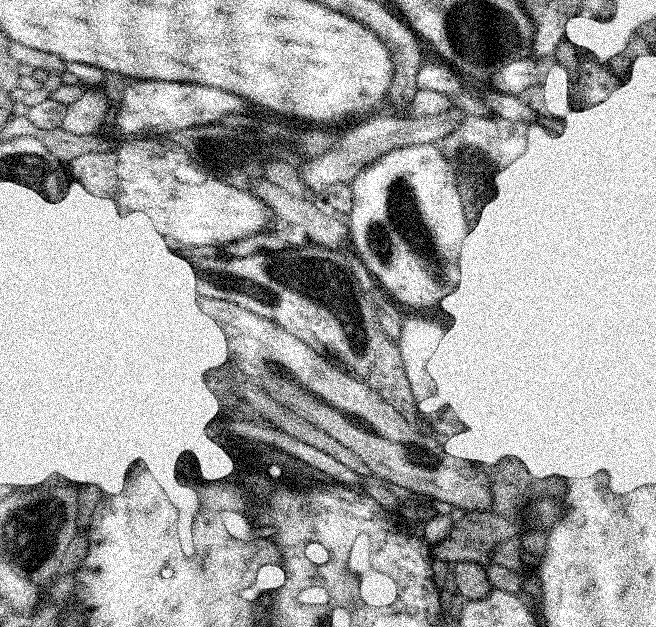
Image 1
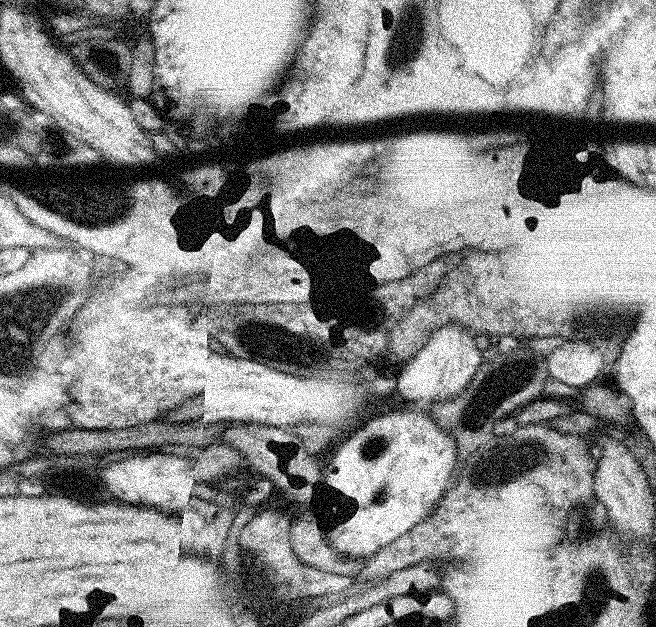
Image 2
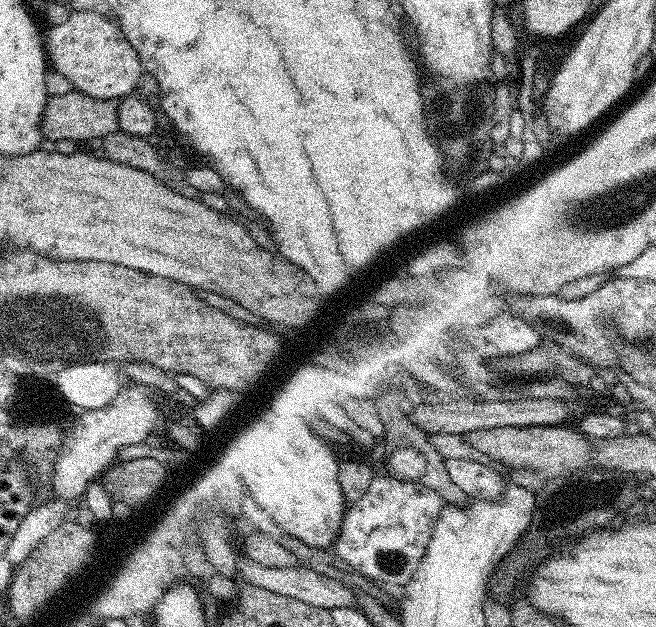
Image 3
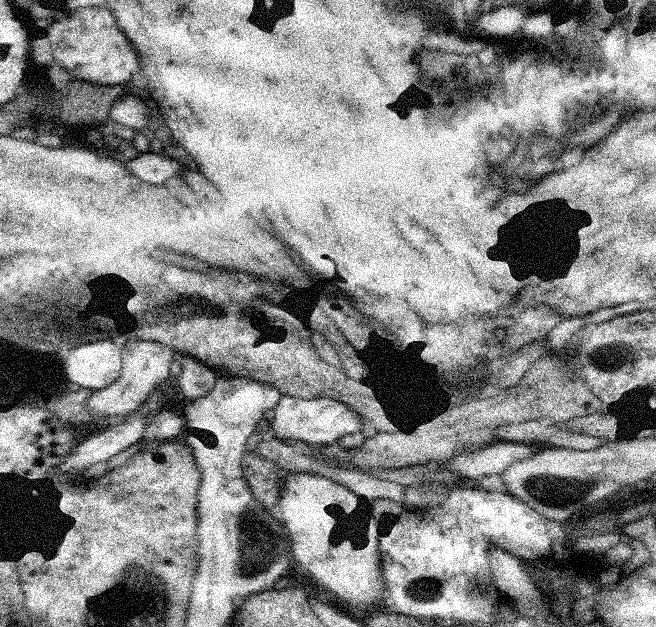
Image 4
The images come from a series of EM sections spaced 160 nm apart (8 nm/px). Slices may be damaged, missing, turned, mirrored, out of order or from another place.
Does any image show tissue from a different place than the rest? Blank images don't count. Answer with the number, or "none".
none

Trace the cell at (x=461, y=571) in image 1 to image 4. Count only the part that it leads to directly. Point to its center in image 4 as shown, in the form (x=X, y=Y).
(x=131, y=112)

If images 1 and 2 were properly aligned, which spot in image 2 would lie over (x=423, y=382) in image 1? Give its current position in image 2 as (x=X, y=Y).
(x=437, y=301)

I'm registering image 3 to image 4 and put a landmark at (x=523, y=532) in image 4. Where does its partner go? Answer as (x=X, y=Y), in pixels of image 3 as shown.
(x=508, y=518)

